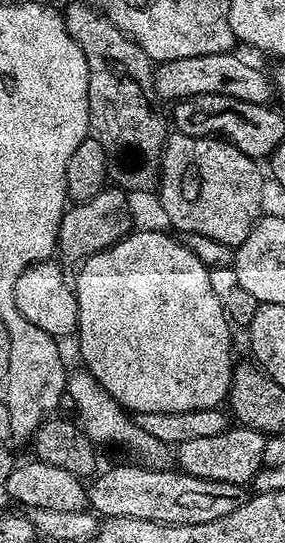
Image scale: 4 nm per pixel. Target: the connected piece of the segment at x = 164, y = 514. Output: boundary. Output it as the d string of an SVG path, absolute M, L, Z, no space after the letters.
M116 464L104 473L101 471L91 481L93 484L89 483L86 488L86 500L91 511L104 518L125 516L157 520L160 524L205 524L226 518L226 514L234 514L246 499L246 488L242 484L207 480L179 470L156 472L160 470L152 466L143 467Z

